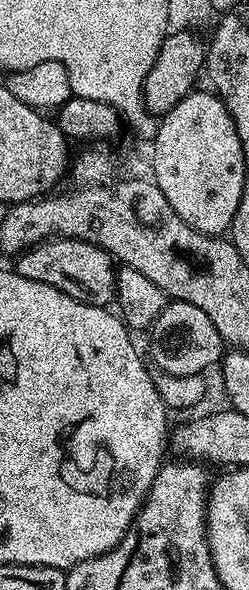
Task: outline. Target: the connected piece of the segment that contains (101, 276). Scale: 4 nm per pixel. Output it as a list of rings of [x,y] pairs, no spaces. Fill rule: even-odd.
[[[51,238],[37,244],[35,248],[27,248],[17,257],[17,260],[16,271],[24,278],[51,284],[54,288],[59,288],[62,291],[79,291],[79,299],[99,306],[109,305],[114,300],[116,261],[100,246],[89,244],[83,240]],[[60,275],[67,276],[72,280],[71,284],[68,279],[60,278]]]

